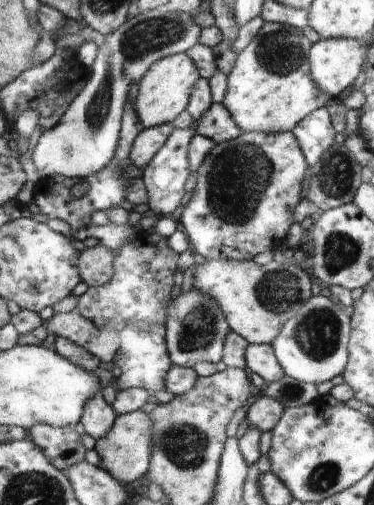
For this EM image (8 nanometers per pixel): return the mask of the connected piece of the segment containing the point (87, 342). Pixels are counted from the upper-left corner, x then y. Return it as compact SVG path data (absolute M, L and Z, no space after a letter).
M57 312L49 320L43 322L48 331L57 337L69 339L78 347L89 351L104 366L110 366L119 348L116 332L108 328L100 329L91 320L72 312Z

